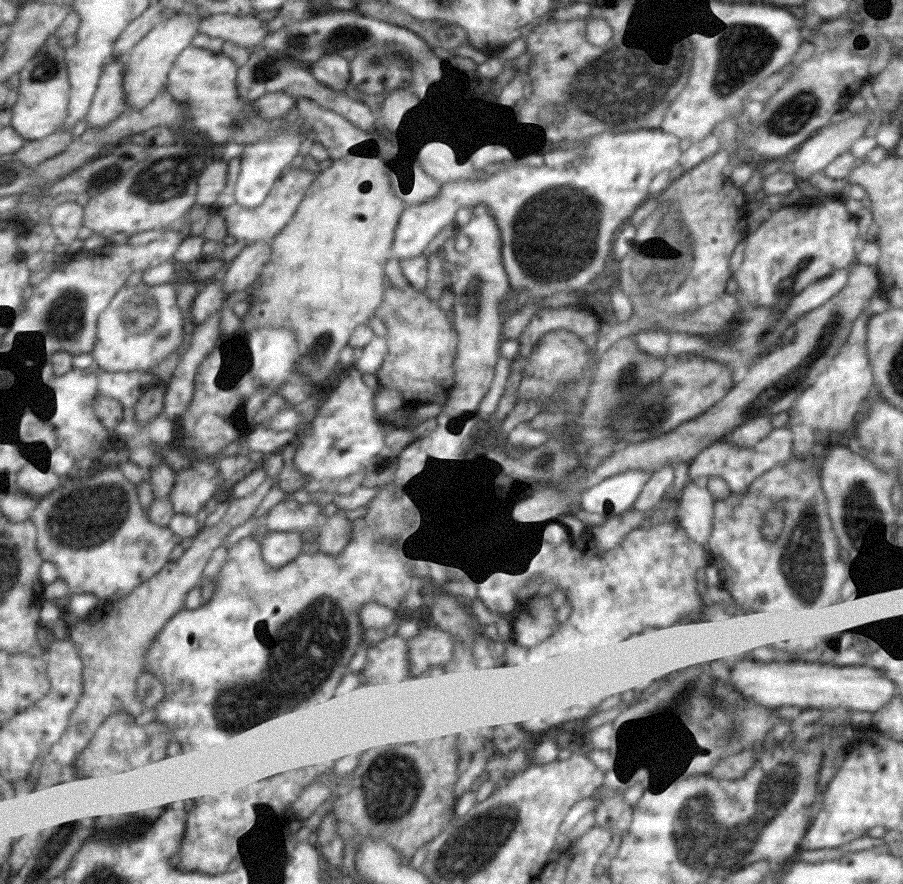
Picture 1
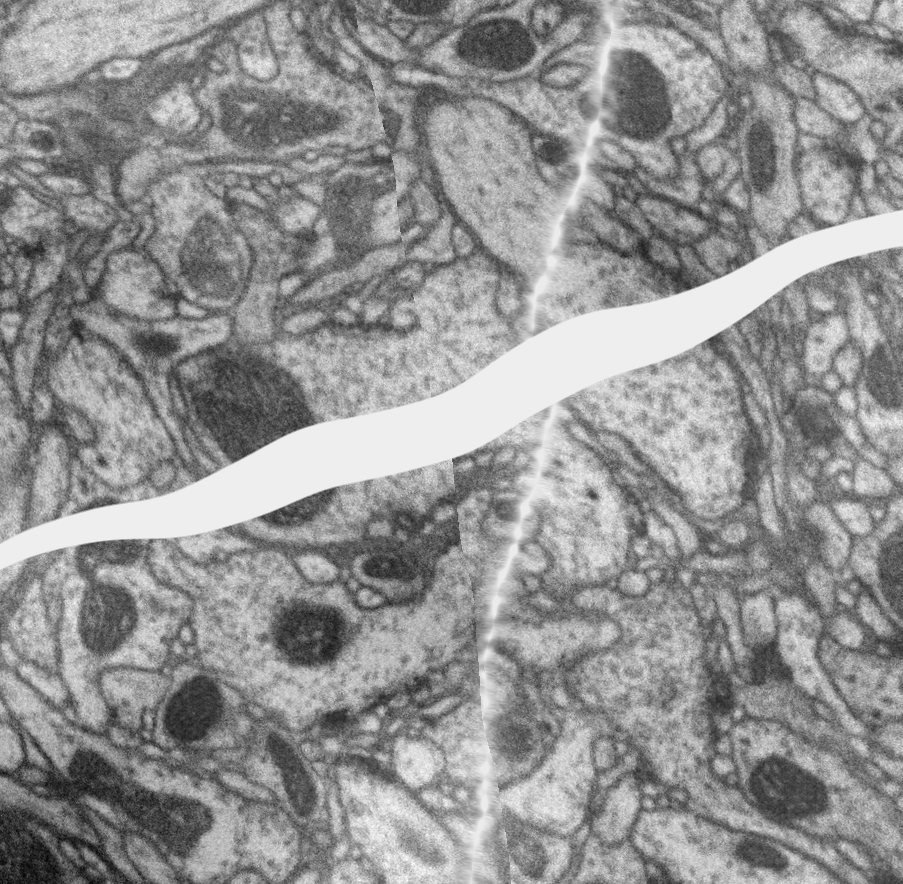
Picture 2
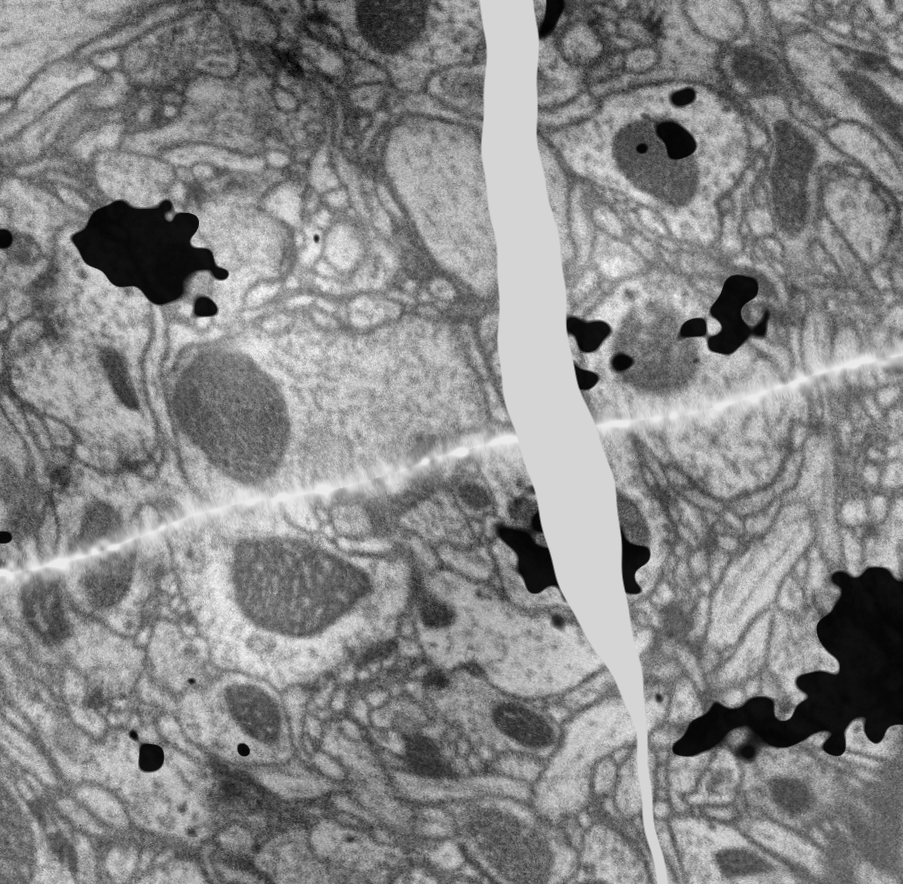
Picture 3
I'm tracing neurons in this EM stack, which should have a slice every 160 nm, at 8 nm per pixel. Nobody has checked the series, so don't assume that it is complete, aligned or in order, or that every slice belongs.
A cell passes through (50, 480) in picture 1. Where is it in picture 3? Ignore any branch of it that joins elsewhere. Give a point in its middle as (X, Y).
(902, 473)

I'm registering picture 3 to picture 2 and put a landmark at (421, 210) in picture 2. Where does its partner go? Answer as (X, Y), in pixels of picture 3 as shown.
(399, 255)

